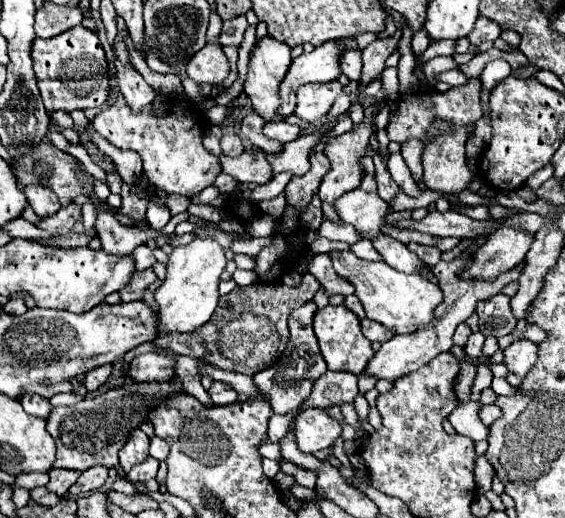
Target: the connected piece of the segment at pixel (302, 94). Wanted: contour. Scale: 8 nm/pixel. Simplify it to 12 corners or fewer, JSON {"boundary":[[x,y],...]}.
{"boundary":[[339,81],[307,83],[297,89],[295,115],[323,119],[341,95]]}

